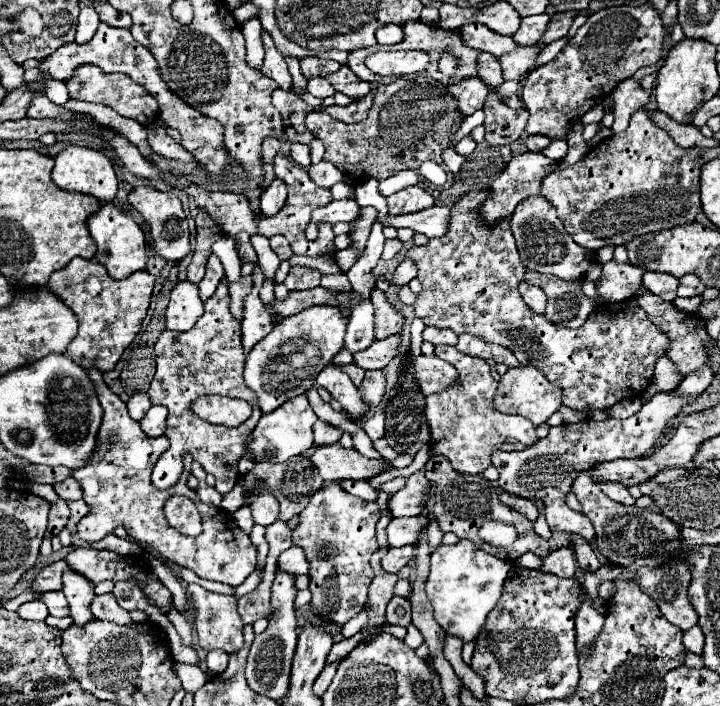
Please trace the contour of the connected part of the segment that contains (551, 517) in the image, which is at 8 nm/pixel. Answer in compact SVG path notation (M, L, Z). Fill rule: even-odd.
M676 392L656 394L632 418L626 420L608 418L602 422L586 420L578 424L562 424L550 428L546 438L540 438L536 444L526 446L520 452L496 450L492 454L492 464L500 472L498 484L506 494L520 496L526 500L540 500L544 504L544 518L552 532L556 530L576 532L590 542L590 538L594 538L594 528L590 526L588 516L570 510L564 502L578 474L600 462L610 462L618 458L642 458L656 444L668 420L674 418L686 404L688 400L680 398Z

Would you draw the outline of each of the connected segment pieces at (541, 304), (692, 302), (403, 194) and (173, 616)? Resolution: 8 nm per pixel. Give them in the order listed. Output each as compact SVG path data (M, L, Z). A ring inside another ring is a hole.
M520 282L520 294L524 298L524 302L536 312L536 314L544 314L546 312L546 294L542 292L542 288L530 286L526 282Z
M698 296L698 298L690 298L690 300L686 300L686 298L676 298L672 304L674 304L680 312L692 314L692 312L700 306L700 296Z
M408 186L408 188L388 196L386 202L388 202L388 214L392 214L392 216L420 212L420 210L434 206L432 194L428 194L420 186Z
M172 606L170 612L168 612L167 617L176 628L181 637L182 643L184 645L190 645L192 641L193 628L189 621L182 614L180 614L174 606Z

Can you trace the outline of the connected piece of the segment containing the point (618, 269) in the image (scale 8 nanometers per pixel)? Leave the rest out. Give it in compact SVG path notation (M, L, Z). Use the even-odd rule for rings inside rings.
M610 260L604 264L602 280L596 282L596 292L604 304L628 300L638 292L638 288L642 288L642 274L642 268Z

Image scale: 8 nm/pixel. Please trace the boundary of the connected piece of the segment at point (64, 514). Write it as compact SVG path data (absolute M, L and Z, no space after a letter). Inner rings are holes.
M58 498L56 502L52 502L52 508L50 508L50 520L48 520L48 530L46 530L46 538L56 536L56 534L66 526L68 516L70 516L70 510L68 510L66 500Z

